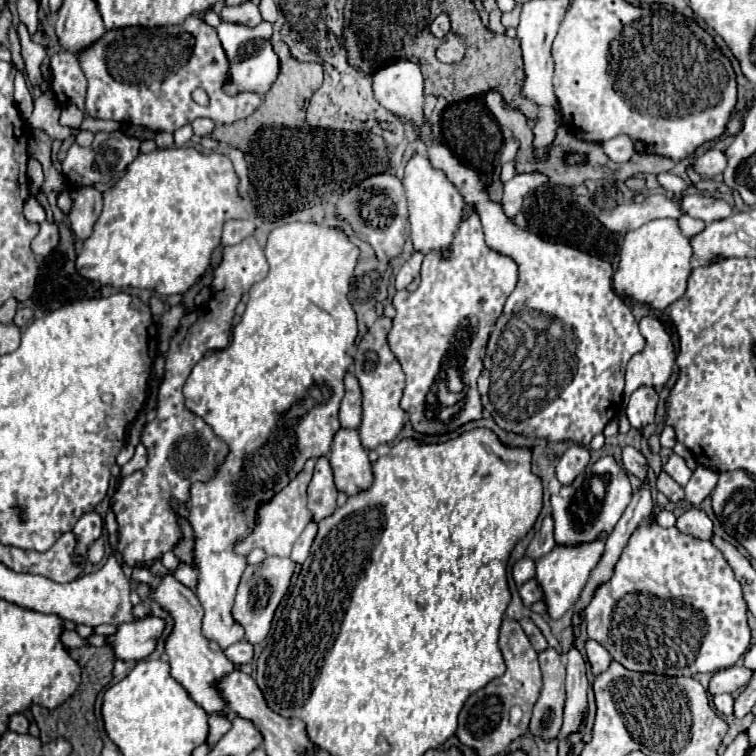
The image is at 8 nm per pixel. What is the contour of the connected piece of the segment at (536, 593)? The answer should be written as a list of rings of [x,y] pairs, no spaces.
[[[531,578],[529,582],[525,582],[525,584],[519,588],[519,594],[521,594],[525,606],[531,606],[531,604],[543,600],[543,590],[539,588],[539,580],[535,580],[535,578]]]

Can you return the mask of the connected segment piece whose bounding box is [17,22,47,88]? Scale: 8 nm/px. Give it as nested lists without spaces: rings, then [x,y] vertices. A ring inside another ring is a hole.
[[[19,22],[17,32],[19,32],[19,38],[21,38],[21,46],[23,46],[21,54],[23,54],[25,66],[27,66],[27,80],[29,80],[29,84],[31,84],[33,88],[39,88],[39,84],[43,82],[41,72],[39,72],[39,66],[43,64],[43,60],[45,60],[47,54],[45,54],[45,50],[43,50],[43,46],[31,42],[31,36],[29,36],[27,26],[25,26],[23,22]]]

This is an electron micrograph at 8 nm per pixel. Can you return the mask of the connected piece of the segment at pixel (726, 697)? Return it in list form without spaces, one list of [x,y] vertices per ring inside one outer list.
[[[719,694],[719,696],[713,696],[713,704],[719,712],[723,714],[733,714],[733,696],[731,694]]]

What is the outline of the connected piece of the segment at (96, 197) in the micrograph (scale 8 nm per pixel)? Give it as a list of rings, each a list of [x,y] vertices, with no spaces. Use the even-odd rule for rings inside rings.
[[[93,186],[75,188],[69,192],[69,196],[71,196],[71,210],[67,214],[69,226],[79,240],[85,240],[91,234],[93,224],[101,214],[103,196]]]

